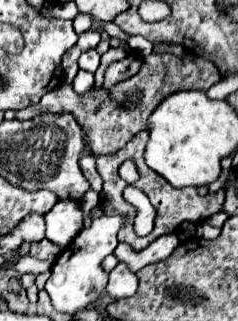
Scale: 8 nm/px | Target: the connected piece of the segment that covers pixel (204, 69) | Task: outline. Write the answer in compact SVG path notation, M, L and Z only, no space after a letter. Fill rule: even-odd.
M188 53L183 58L175 58L173 54L151 54L143 58L139 74L123 80L121 84L117 84L117 88L113 88L113 96L109 96L105 90L91 90L89 94L79 96L73 92L71 84L61 84L53 92L47 92L37 108L39 112L71 112L77 122L89 130L89 138L85 138L85 142L91 146L91 152L95 156L101 156L121 150L137 132L147 130L153 108L157 108L157 104L165 96L171 96L179 90L209 90L209 86L219 80L221 75L217 67L202 56Z

